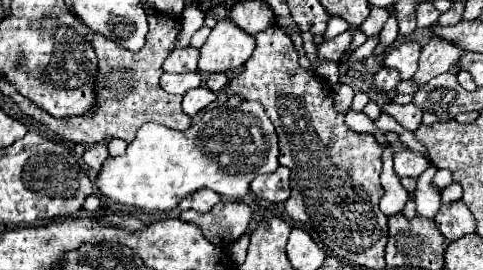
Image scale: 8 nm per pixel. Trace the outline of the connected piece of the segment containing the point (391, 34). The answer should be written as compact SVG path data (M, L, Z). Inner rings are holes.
M389 16L389 20L385 22L383 30L379 32L379 38L381 38L381 44L383 46L391 46L399 36L399 26L397 26L397 20L393 16Z

